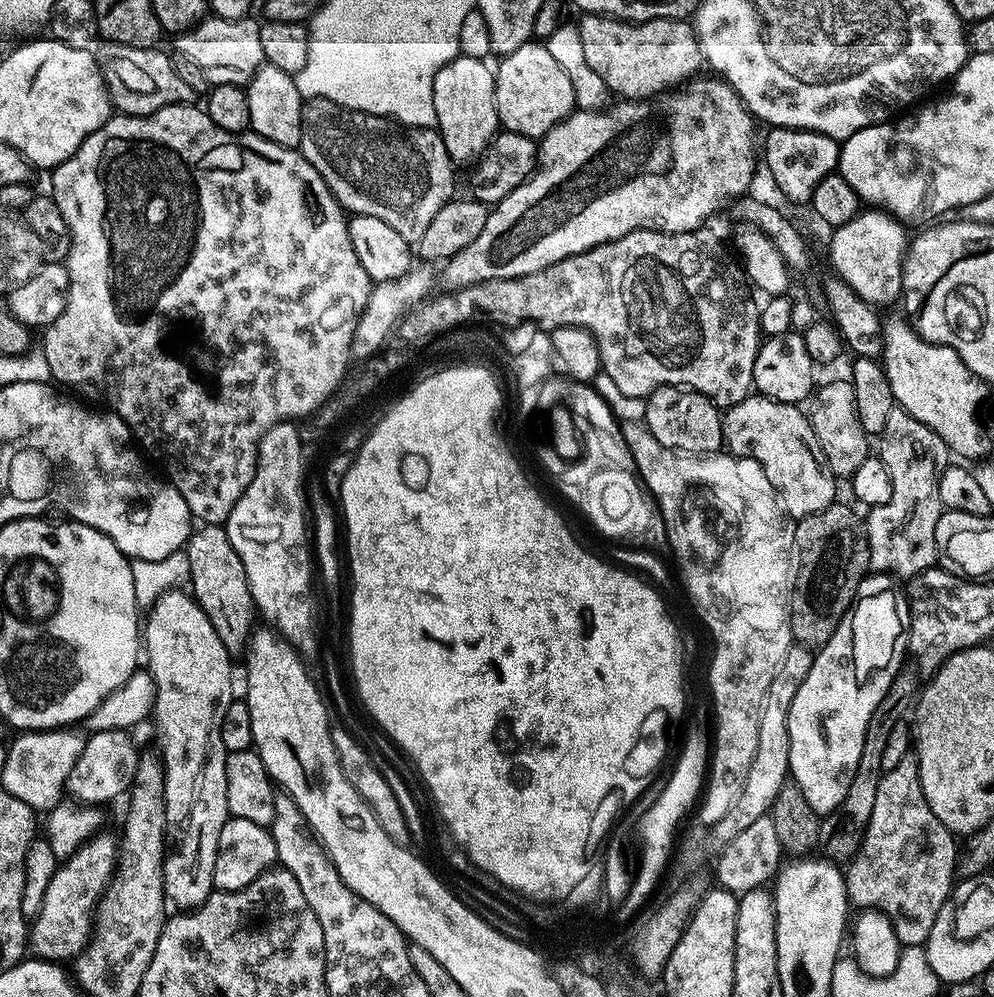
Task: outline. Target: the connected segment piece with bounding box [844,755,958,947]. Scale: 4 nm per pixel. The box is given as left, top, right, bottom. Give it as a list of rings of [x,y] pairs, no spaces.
[[[904,756],[894,770],[885,772],[880,777],[861,851],[845,869],[849,903],[862,910],[881,911],[890,916],[903,947],[923,947],[928,941],[930,928],[934,926],[939,910],[947,902],[956,882],[958,842],[956,844],[955,840],[955,835],[937,820],[937,815],[926,802],[915,757]]]

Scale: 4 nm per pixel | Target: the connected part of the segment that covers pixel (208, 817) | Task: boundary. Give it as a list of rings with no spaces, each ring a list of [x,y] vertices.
[[[173,590],[162,594],[152,603],[152,607],[147,609],[146,619],[142,624],[142,656],[148,665],[146,671],[152,678],[156,687],[156,700],[152,703],[152,716],[156,720],[156,732],[160,735],[160,748],[158,755],[161,764],[164,766],[164,805],[166,806],[166,840],[170,845],[170,851],[164,858],[164,894],[169,901],[177,904],[177,909],[191,910],[199,906],[207,896],[214,891],[214,858],[218,854],[218,838],[222,834],[222,826],[228,821],[228,803],[226,802],[226,758],[229,752],[222,746],[222,734],[220,733],[220,723],[222,718],[226,718],[226,710],[230,710],[234,693],[232,693],[232,660],[230,649],[218,638],[218,630],[206,618],[200,603],[196,597],[184,590]]]

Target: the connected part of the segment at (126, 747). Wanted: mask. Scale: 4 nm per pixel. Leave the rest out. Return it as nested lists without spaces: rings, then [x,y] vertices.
[[[116,729],[91,733],[85,739],[83,752],[65,784],[67,793],[76,799],[73,801],[86,806],[102,806],[120,795],[123,797],[131,789],[140,752],[129,736],[125,729]]]

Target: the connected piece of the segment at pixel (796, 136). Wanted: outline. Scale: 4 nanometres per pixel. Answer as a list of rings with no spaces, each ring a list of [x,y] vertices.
[[[805,128],[767,129],[768,137],[762,140],[762,164],[768,167],[776,188],[788,200],[807,205],[814,194],[814,186],[822,178],[833,175],[840,163],[840,144],[821,132],[811,132]]]

